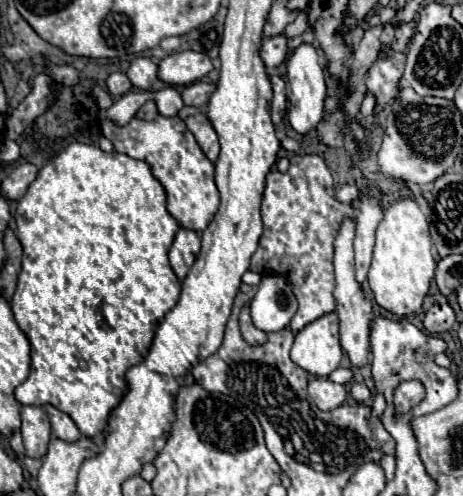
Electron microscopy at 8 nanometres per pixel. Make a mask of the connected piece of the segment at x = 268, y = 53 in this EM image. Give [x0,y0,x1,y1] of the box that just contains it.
[260,35,286,67]

